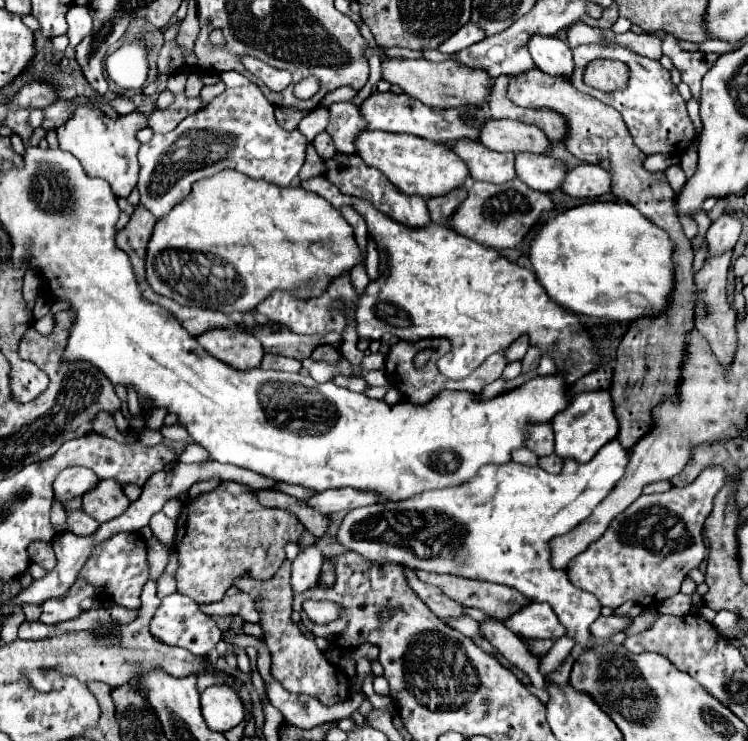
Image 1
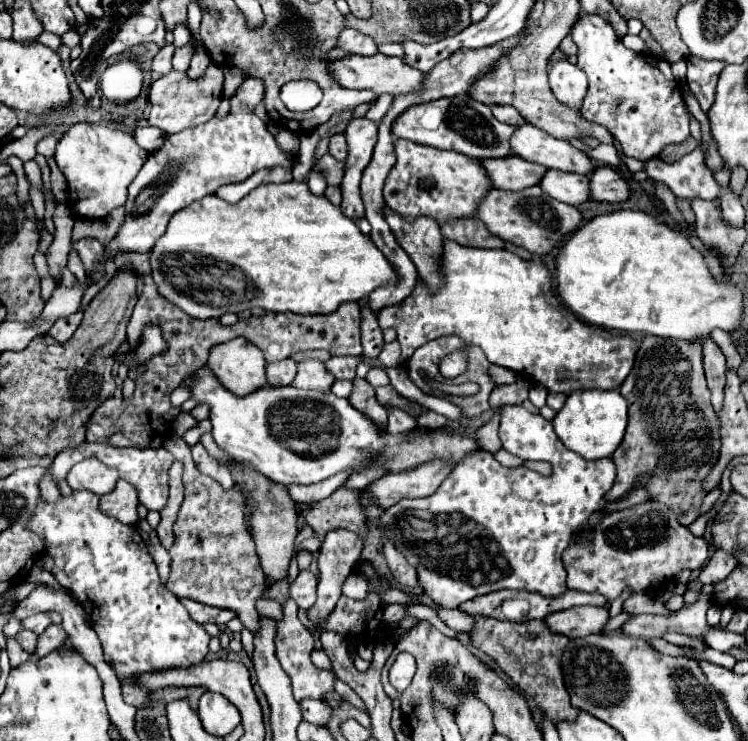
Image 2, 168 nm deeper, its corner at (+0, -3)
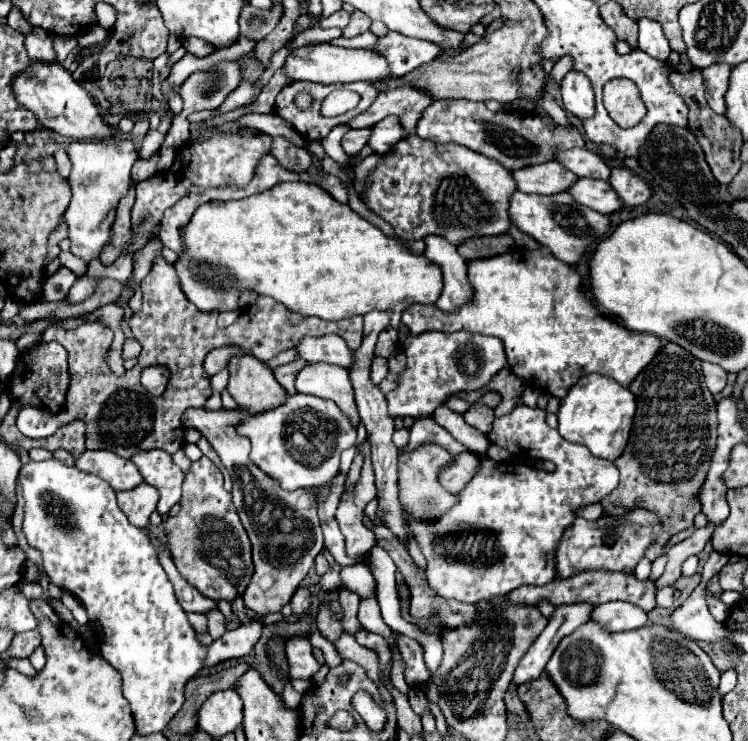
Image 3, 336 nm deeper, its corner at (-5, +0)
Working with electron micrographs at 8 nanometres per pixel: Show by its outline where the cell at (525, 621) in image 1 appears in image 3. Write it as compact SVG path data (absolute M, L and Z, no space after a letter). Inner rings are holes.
M614 601L596 605L596 609L592 611L592 621L600 623L608 631L628 631L644 627L648 621L648 613L632 603Z

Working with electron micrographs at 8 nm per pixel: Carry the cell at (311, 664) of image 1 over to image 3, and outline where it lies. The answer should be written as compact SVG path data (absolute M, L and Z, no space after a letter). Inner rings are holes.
M302 637L290 639L286 647L286 655L288 655L292 679L312 679L312 675L320 669L318 661L312 655L312 645L308 639Z

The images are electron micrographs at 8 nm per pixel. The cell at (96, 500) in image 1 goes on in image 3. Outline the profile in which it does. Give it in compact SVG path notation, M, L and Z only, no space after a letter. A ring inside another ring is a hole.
M140 483L138 487L134 487L130 491L120 491L118 503L132 525L146 527L150 521L150 515L156 511L158 491L156 491L156 487L152 487L148 483Z

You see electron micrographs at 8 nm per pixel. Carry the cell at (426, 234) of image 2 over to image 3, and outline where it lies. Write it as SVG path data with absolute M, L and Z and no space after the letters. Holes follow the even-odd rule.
M430 235L424 239L426 251L424 255L442 267L444 275L444 291L436 303L442 311L456 311L456 307L464 307L468 299L472 299L472 285L468 283L468 265L460 257L454 245L450 245L444 237Z

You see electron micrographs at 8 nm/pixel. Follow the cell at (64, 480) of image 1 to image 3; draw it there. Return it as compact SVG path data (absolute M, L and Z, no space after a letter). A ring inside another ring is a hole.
M84 451L80 457L76 457L76 467L98 475L110 483L114 491L128 491L144 481L138 467L130 459L122 459L112 451Z

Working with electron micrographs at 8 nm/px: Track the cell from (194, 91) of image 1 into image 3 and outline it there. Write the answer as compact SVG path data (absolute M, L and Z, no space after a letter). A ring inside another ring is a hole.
M186 37L186 39L182 39L182 47L186 49L186 53L192 53L196 57L206 57L206 55L214 53L214 45L210 45L204 39L198 39L198 37Z

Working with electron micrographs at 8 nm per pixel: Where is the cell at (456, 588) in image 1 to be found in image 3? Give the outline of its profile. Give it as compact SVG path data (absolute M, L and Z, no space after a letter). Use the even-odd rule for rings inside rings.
M582 571L580 575L572 575L568 579L554 579L544 587L520 587L506 595L512 603L538 605L542 597L546 597L552 605L570 605L570 603L590 603L600 605L608 601L628 601L632 605L644 607L644 611L656 609L656 585L650 579L638 581L634 575L616 575L614 571Z

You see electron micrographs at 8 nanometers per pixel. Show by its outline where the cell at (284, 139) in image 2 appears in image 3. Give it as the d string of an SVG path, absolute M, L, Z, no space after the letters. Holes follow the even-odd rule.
M276 137L276 139L272 141L270 155L272 155L284 169L294 171L294 173L306 171L306 169L310 167L310 163L312 163L310 155L308 155L304 149L292 145L292 143L290 143L288 139L284 139L284 137Z

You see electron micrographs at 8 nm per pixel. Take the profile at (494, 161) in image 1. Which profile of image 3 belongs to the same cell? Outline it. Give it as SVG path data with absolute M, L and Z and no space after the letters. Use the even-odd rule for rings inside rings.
M548 161L542 165L532 165L514 171L514 179L518 189L524 193L540 193L540 195L554 195L564 193L572 183L576 183L578 175L568 171L558 161Z

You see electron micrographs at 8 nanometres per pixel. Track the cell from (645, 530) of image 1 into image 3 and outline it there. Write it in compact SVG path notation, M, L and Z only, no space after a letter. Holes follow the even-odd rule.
M634 509L624 519L618 519L618 521L612 519L610 515L604 515L596 521L578 517L564 531L560 543L556 545L556 573L558 577L564 577L564 579L588 569L632 573L636 563L644 557L646 547L652 543L654 537L662 533L660 529L662 529L660 521L656 521L656 517L644 509ZM612 531L618 535L612 535Z

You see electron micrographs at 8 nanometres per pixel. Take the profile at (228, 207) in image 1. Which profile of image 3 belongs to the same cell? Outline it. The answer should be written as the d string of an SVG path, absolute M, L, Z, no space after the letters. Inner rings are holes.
M282 183L272 187L270 191L264 191L260 195L248 197L248 199L240 199L240 201L212 201L212 203L204 203L198 211L194 211L192 221L186 225L184 229L184 253L180 255L180 259L174 263L174 269L180 277L182 289L186 293L186 297L200 309L200 311L236 311L238 309L238 293L242 289L254 289L260 295L268 295L272 299L276 299L278 303L282 303L284 307L288 307L290 311L296 311L300 315L318 315L320 319L326 321L340 321L340 319L348 319L352 315L366 315L368 311L392 311L390 315L390 325L398 329L400 326L400 317L402 311L406 311L412 303L420 303L420 305L434 305L436 299L440 297L440 279L442 279L442 271L440 267L432 267L432 263L428 263L428 259L424 259L424 255L414 255L410 253L410 249L400 243L398 239L382 233L376 225L372 225L370 221L366 221L364 217L360 217L358 213L354 213L348 205L338 203L334 197L330 197L326 191L322 191L316 185L310 183Z

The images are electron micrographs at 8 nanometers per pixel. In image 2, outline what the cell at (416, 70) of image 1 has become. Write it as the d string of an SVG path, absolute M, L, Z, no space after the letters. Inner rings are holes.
M349 54L341 60L333 60L329 64L331 74L335 76L335 80L345 86L345 88L369 88L373 90L377 96L381 94L409 94L409 92L419 92L423 90L423 80L427 78L425 72L415 70L413 66L405 66L405 62L401 58L395 56L385 56L385 54L373 54L373 56L357 56L357 54Z

